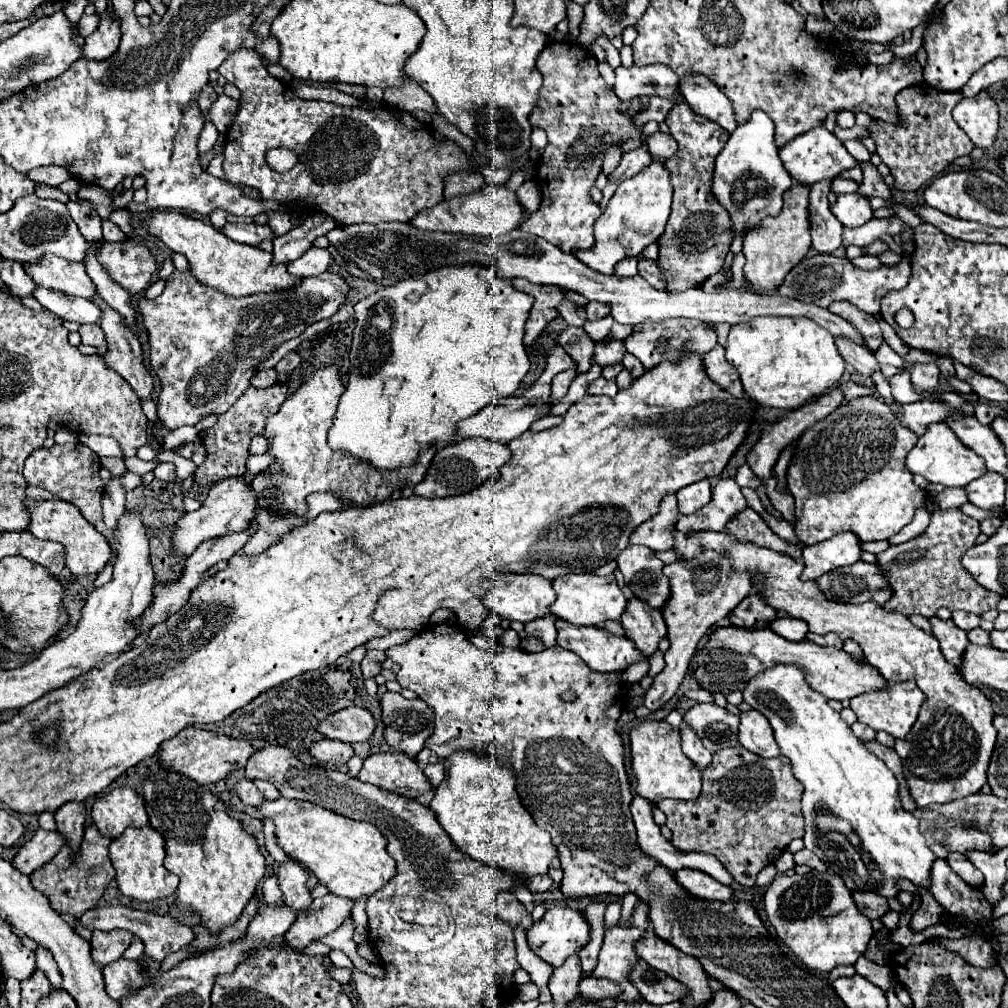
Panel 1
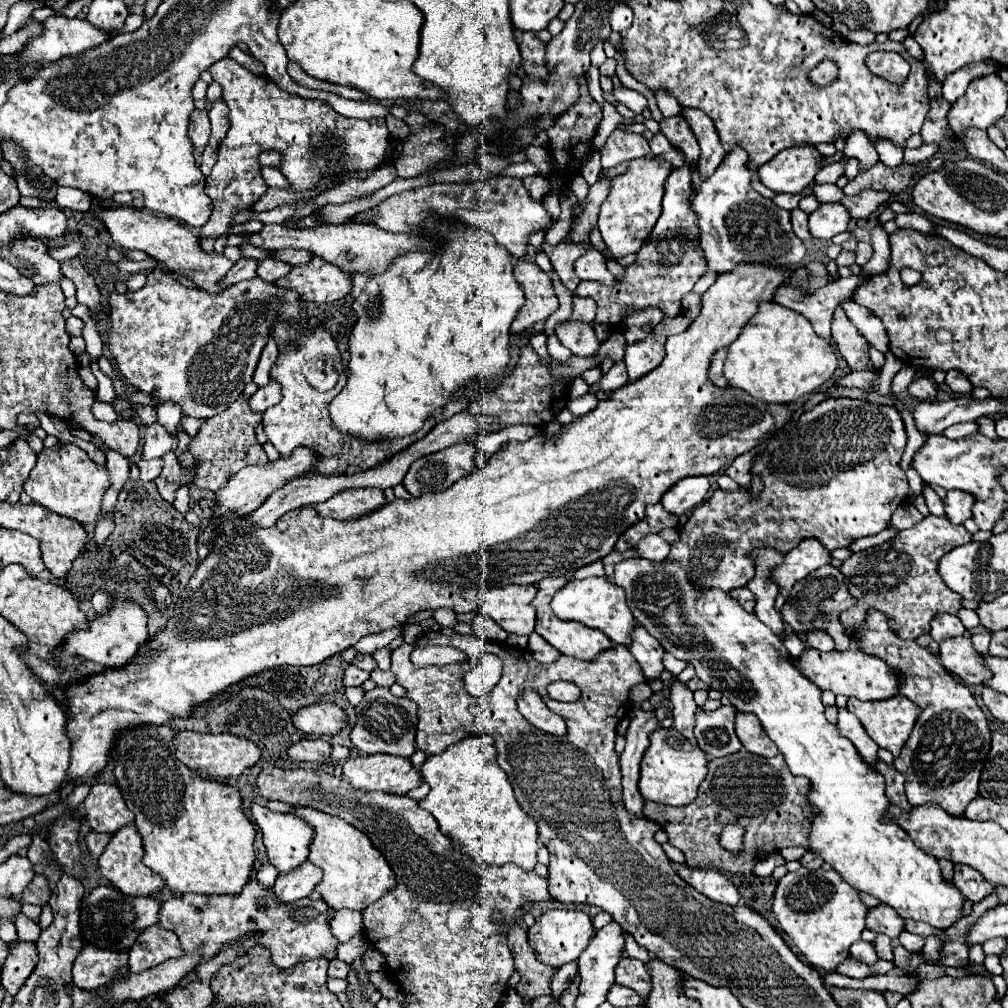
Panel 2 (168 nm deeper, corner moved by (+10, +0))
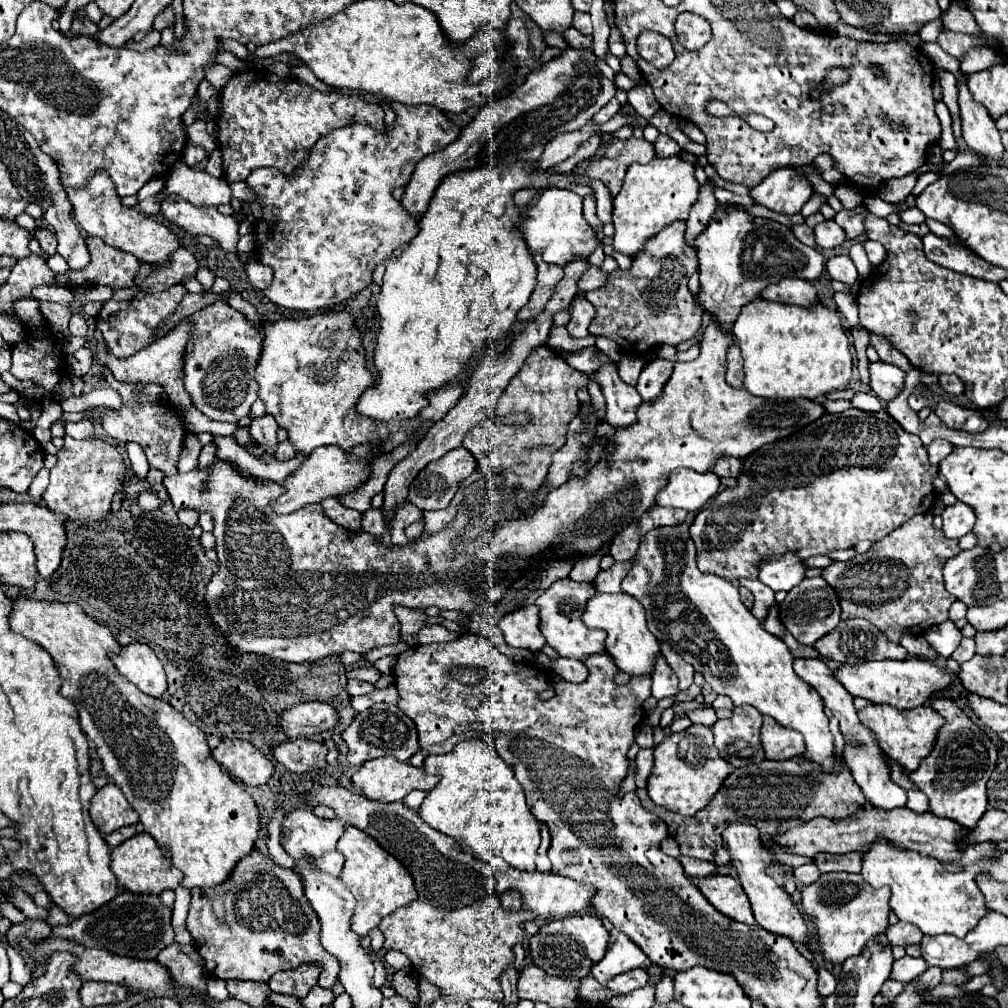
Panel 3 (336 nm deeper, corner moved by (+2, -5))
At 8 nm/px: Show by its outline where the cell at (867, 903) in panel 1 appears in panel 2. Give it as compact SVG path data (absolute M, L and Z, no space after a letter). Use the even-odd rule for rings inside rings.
M881 904L869 910L867 928L879 934L887 934L891 940L895 940L905 930L905 920L891 906Z

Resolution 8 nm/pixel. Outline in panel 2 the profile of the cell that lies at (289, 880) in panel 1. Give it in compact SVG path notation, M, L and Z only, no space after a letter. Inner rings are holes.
M251 806L253 818L263 832L269 862L279 868L281 874L297 868L307 860L309 844L313 840L313 828L299 816L271 812L265 806Z

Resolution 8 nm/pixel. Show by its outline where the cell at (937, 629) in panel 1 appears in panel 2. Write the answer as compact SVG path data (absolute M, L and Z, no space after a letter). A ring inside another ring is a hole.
M965 636L949 638L939 644L941 664L963 684L985 684L991 678L991 670L983 664L983 656L975 652L973 644Z

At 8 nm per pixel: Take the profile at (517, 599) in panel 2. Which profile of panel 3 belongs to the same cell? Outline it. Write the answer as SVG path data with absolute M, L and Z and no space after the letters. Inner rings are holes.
M525 605L521 609L515 609L499 621L499 627L505 635L505 641L513 647L523 647L529 651L541 651L545 645L545 637L539 631L539 607L537 605Z

